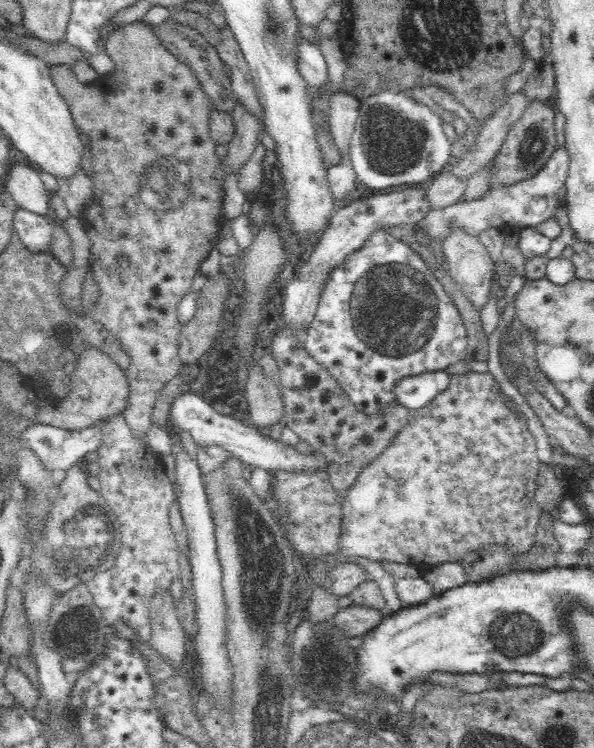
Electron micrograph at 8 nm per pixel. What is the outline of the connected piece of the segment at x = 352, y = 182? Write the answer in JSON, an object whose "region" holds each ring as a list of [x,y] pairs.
{"region":[[[349,153],[342,155],[338,164],[328,168],[327,177],[337,208],[356,196],[356,182],[358,178],[354,167],[352,167]]]}

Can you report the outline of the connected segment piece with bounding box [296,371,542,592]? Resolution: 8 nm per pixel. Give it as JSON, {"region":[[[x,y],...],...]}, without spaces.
{"region":[[[471,371],[465,374],[451,375],[450,384],[442,391],[432,402],[422,406],[422,408],[412,410],[406,426],[400,430],[388,446],[370,463],[361,470],[356,477],[354,484],[347,490],[346,496],[342,498],[342,516],[339,524],[339,537],[337,553],[324,556],[315,562],[314,567],[310,567],[308,576],[304,580],[296,580],[300,590],[313,590],[320,587],[323,579],[329,574],[328,570],[341,564],[348,556],[359,558],[368,558],[376,562],[399,562],[400,564],[409,564],[416,566],[423,571],[430,567],[435,567],[440,563],[456,562],[470,550],[478,550],[486,544],[507,544],[513,548],[513,552],[524,555],[535,543],[539,518],[542,509],[535,499],[535,490],[537,489],[538,473],[540,461],[536,455],[536,442],[527,428],[524,417],[518,417],[518,414],[506,406],[504,398],[507,396],[500,389],[500,385],[489,372],[478,373]]]}

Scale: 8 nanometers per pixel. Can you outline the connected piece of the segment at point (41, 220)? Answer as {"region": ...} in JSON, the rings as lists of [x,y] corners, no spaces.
{"region":[[[19,207],[15,214],[14,228],[29,251],[39,253],[49,250],[53,233],[50,217]]]}

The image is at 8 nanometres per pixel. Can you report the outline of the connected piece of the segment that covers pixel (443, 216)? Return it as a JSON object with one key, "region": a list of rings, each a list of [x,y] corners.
{"region":[[[557,147],[549,161],[538,171],[536,176],[522,179],[511,185],[494,185],[480,198],[471,201],[458,201],[444,208],[432,208],[416,228],[422,228],[430,236],[443,242],[443,238],[454,228],[460,227],[470,235],[479,236],[490,227],[523,229],[552,218],[558,206],[558,190],[565,185],[570,164],[570,155],[566,147]]]}

